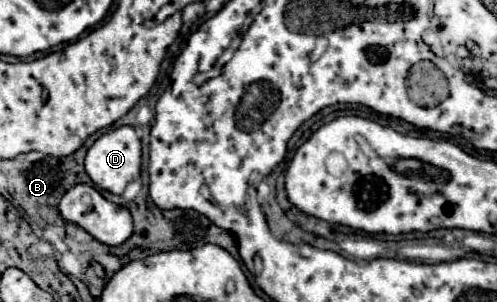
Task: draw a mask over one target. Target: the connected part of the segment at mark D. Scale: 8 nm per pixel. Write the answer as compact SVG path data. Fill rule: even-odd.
M122 125L118 129L112 129L112 131L106 131L104 135L100 135L94 141L94 145L88 149L88 155L84 161L86 173L90 175L94 185L100 189L106 189L110 193L116 193L116 195L122 195L126 185L140 177L141 163L142 145L140 145L140 139L138 139L134 127L130 127L130 125Z

